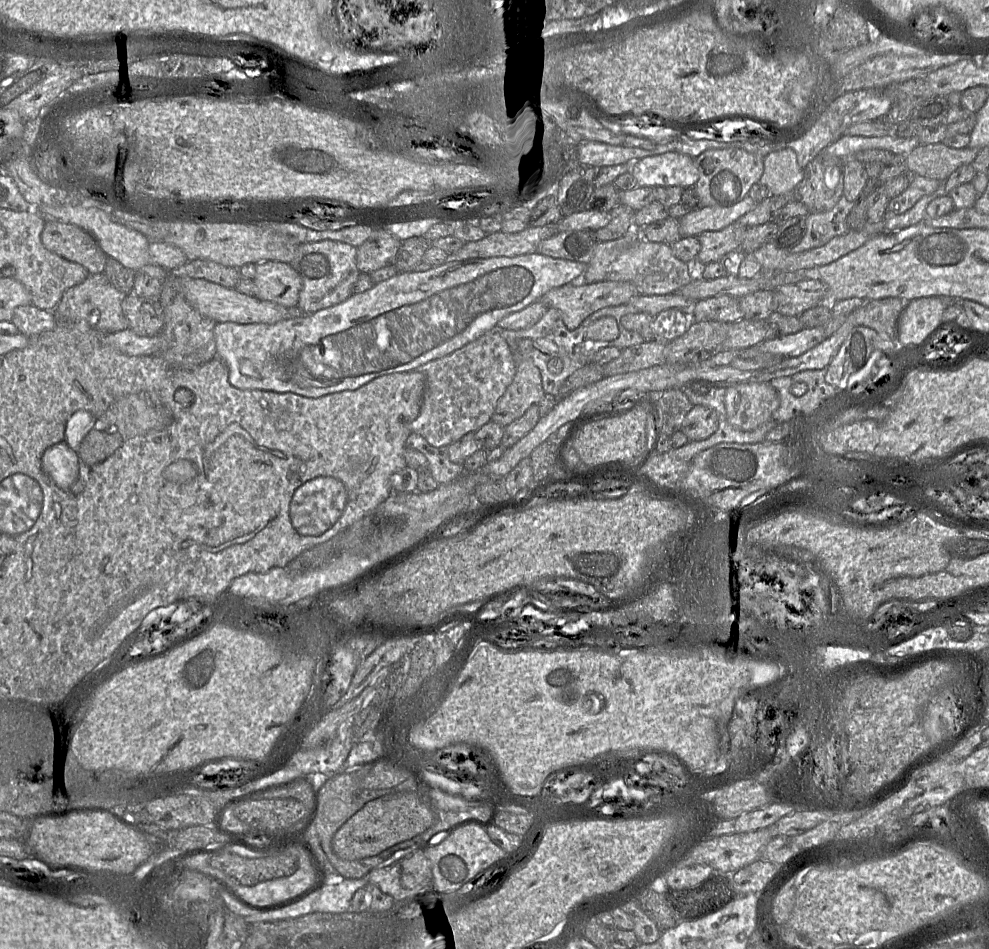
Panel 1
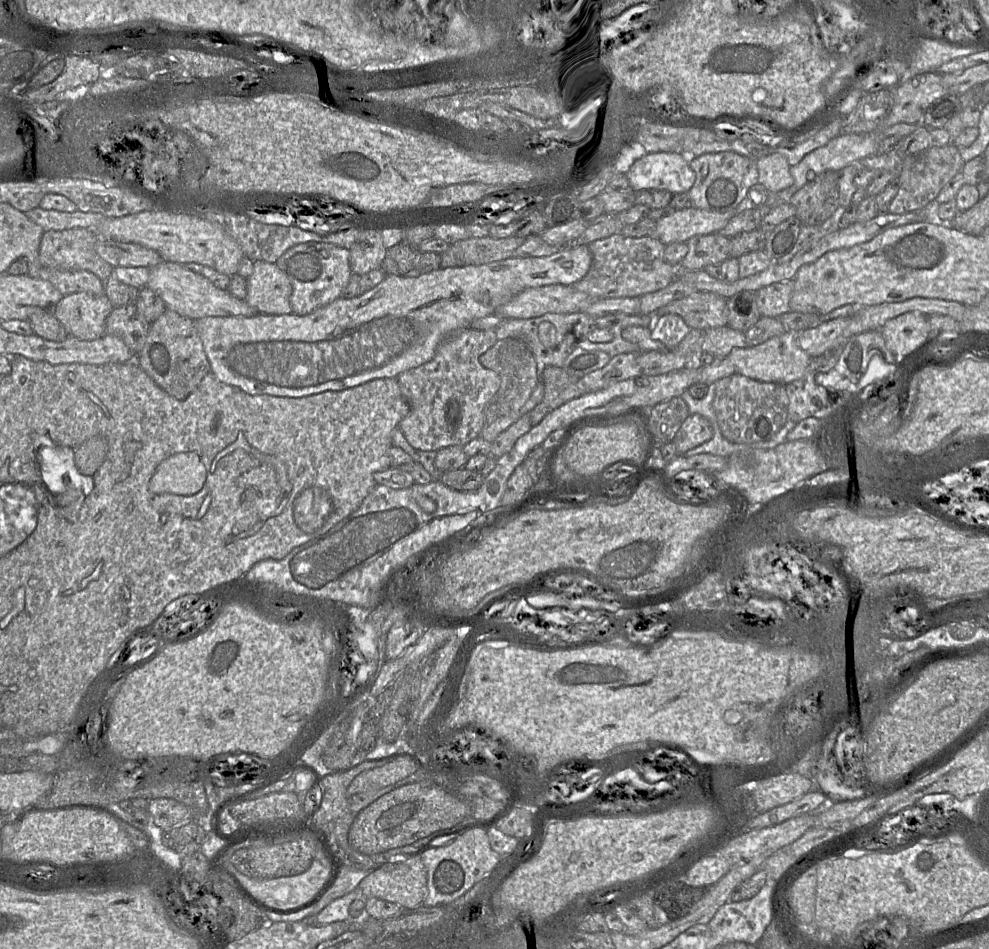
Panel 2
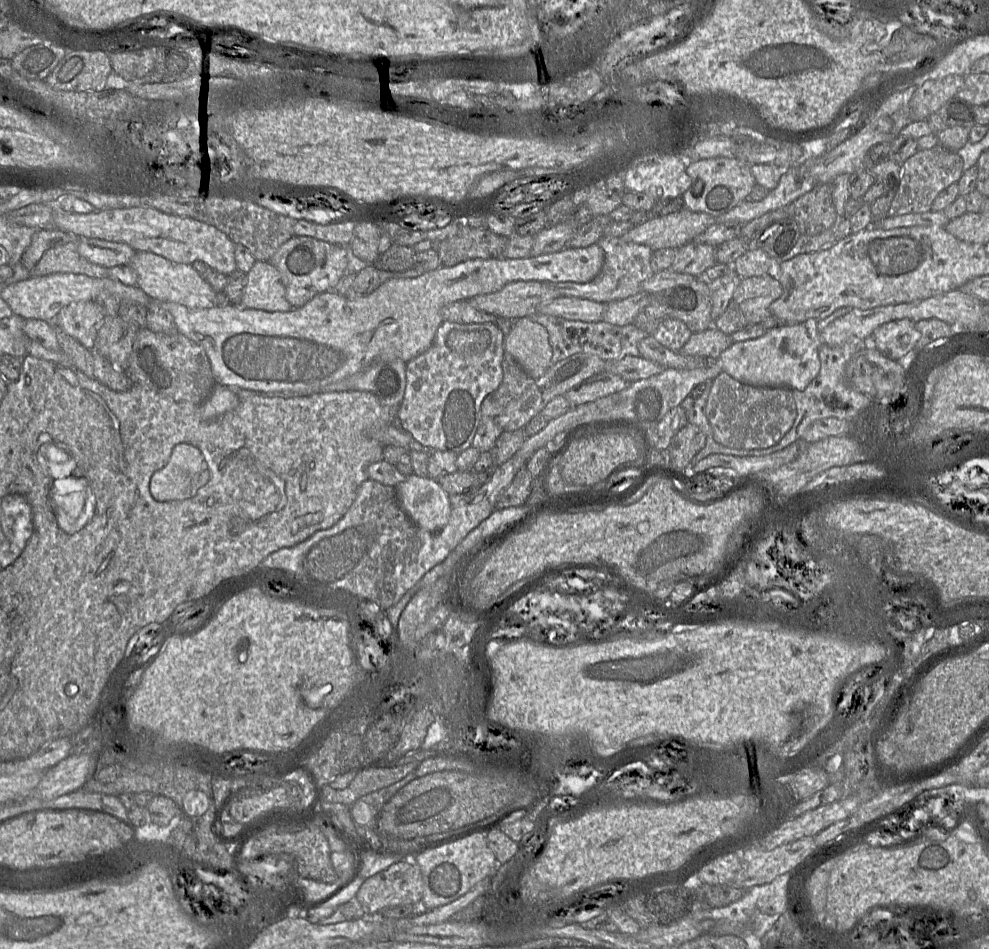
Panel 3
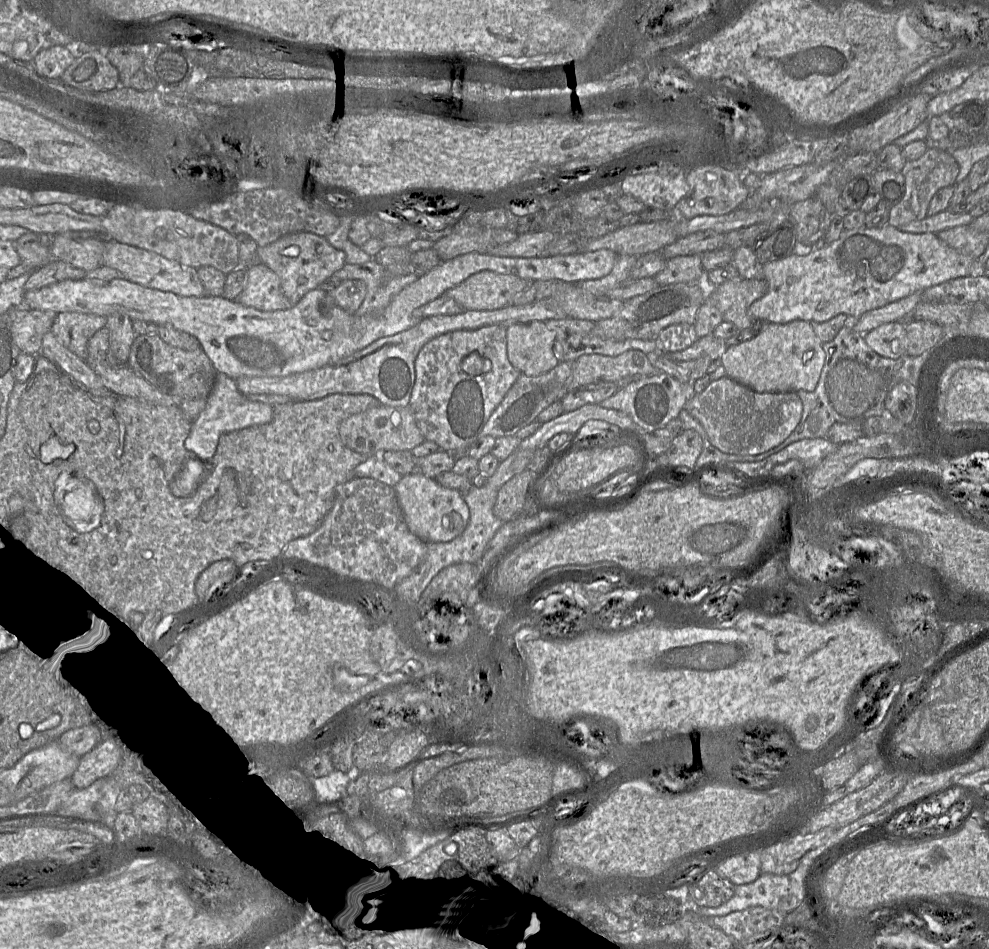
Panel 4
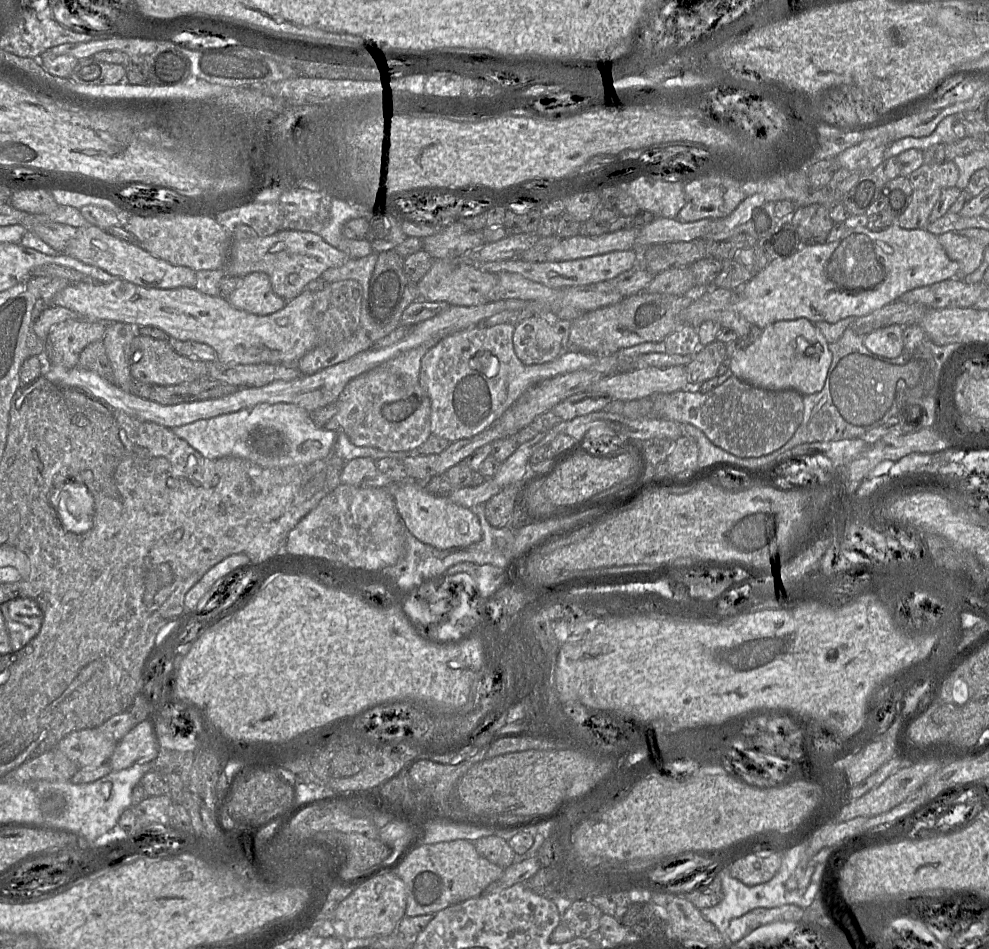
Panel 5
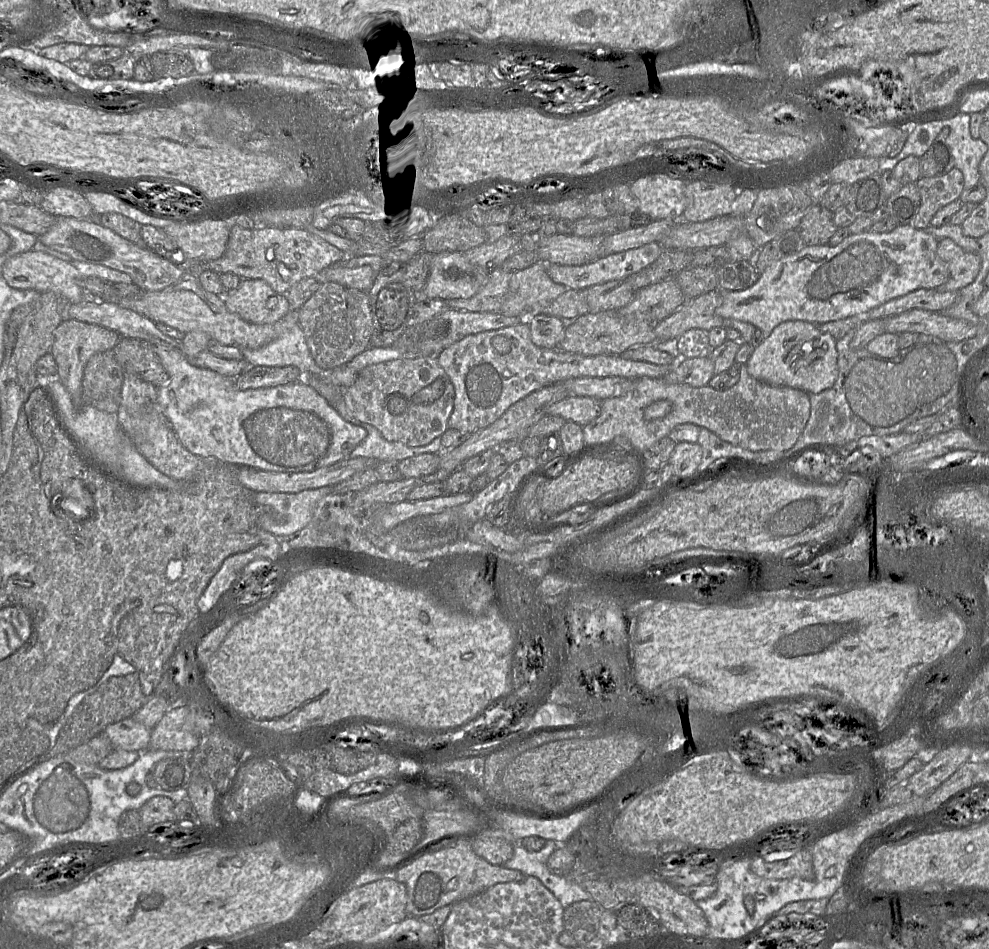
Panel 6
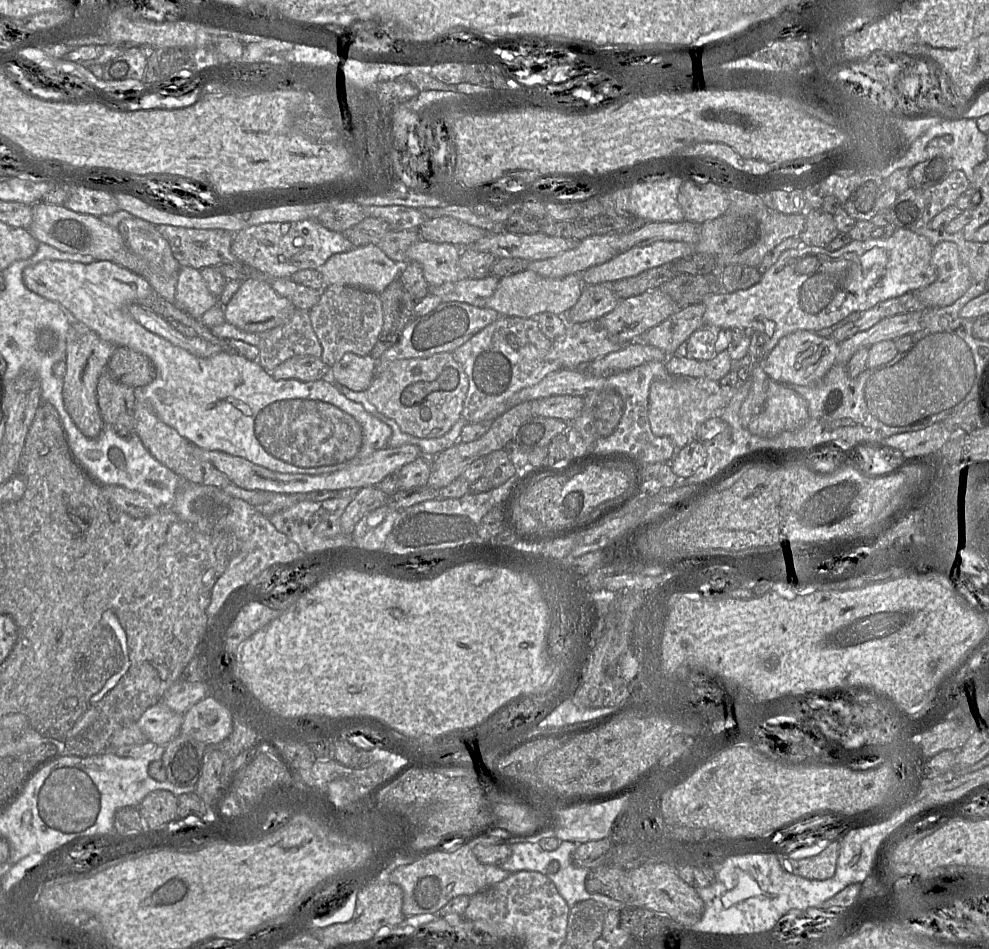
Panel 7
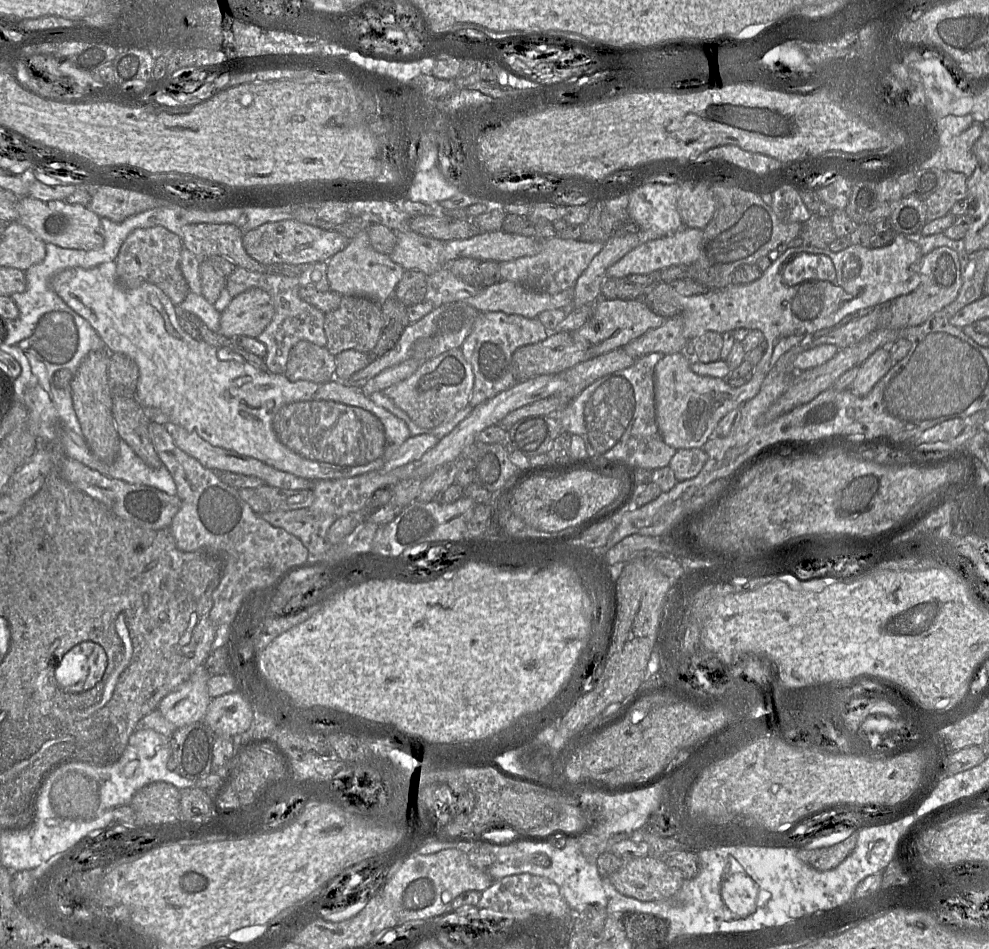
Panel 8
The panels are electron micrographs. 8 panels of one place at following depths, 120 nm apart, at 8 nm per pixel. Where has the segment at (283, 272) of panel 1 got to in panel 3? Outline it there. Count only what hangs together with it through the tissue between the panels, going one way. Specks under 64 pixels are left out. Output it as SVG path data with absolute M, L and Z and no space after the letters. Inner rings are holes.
M256 260L246 275L241 306L268 312L287 312L293 308L286 299L281 273L269 262Z

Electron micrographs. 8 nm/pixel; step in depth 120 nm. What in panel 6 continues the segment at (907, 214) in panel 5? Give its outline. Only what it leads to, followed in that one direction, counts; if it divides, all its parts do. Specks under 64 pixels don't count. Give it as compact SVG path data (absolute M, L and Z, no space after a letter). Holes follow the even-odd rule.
M955 167L942 176L920 177L915 184L920 192L921 204L912 226L919 230L928 228L938 210L959 199L964 190L963 174Z

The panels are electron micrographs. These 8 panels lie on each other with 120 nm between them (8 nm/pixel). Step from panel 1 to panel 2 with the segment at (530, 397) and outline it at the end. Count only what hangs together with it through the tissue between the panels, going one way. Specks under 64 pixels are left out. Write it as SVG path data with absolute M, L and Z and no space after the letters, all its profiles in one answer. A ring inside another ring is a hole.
M517 338L498 340L479 358L481 364L498 373L500 388L484 409L484 424L480 437L493 442L496 437L520 418L520 410L530 398L538 383L538 372L534 355L527 344Z

